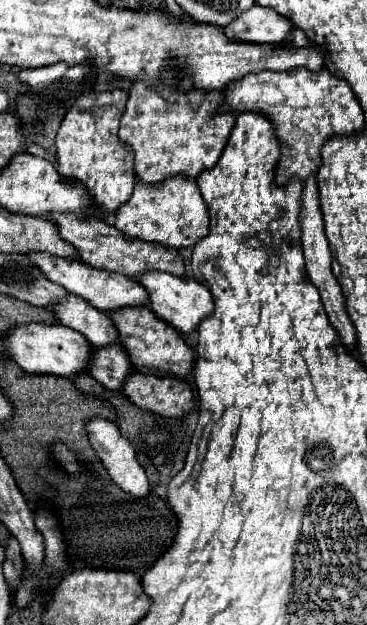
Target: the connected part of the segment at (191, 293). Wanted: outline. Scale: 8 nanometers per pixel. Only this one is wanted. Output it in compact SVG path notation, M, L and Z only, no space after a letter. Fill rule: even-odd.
M146 273L146 277L138 277L138 281L148 289L150 305L152 305L152 311L156 313L156 317L162 317L180 333L192 333L214 311L212 293L196 279L172 277L168 273Z

